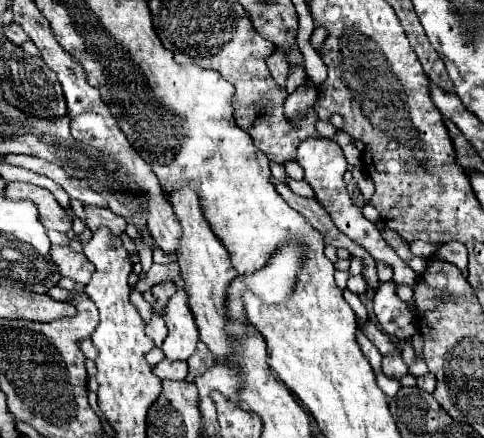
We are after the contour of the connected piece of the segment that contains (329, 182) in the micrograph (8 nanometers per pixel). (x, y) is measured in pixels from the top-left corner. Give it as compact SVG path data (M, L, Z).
M306 138L298 146L296 162L304 168L304 180L314 188L314 196L318 196L318 200L322 202L322 206L326 206L326 210L330 210L330 216L334 218L334 222L338 222L338 228L342 228L342 232L346 232L350 240L354 240L356 244L360 244L374 260L380 260L380 262L390 264L394 268L394 282L412 286L414 298L410 302L410 310L416 316L420 316L422 310L432 308L436 304L436 300L438 300L438 294L434 290L422 286L420 276L412 268L408 268L408 264L404 260L400 260L396 256L396 252L384 242L380 230L370 220L366 220L358 208L352 206L352 200L348 196L348 190L346 190L346 184L342 180L344 178L344 172L348 168L346 158L342 154L342 148L336 142L328 140L328 138Z

